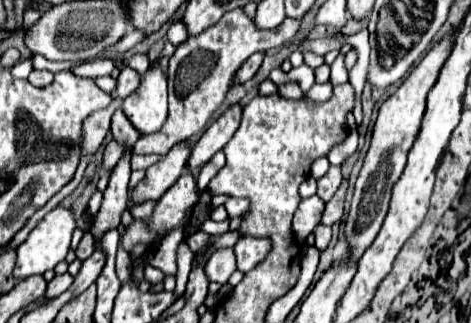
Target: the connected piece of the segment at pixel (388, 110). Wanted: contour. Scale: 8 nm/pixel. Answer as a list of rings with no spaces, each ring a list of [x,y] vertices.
[[[452,34],[444,36],[440,42],[436,42],[428,50],[428,54],[422,58],[422,62],[402,82],[402,86],[378,110],[370,150],[364,158],[364,166],[362,166],[360,176],[356,180],[354,198],[352,198],[348,220],[346,220],[346,238],[348,238],[348,244],[352,246],[352,260],[360,258],[360,254],[374,242],[374,238],[376,238],[376,234],[386,218],[388,202],[392,196],[392,186],[402,176],[404,166],[406,166],[406,156],[412,148],[412,142],[416,140],[416,136],[420,132],[422,116],[426,110],[426,96],[428,96],[430,88],[436,84],[440,68],[448,60],[452,46],[454,46]]]

